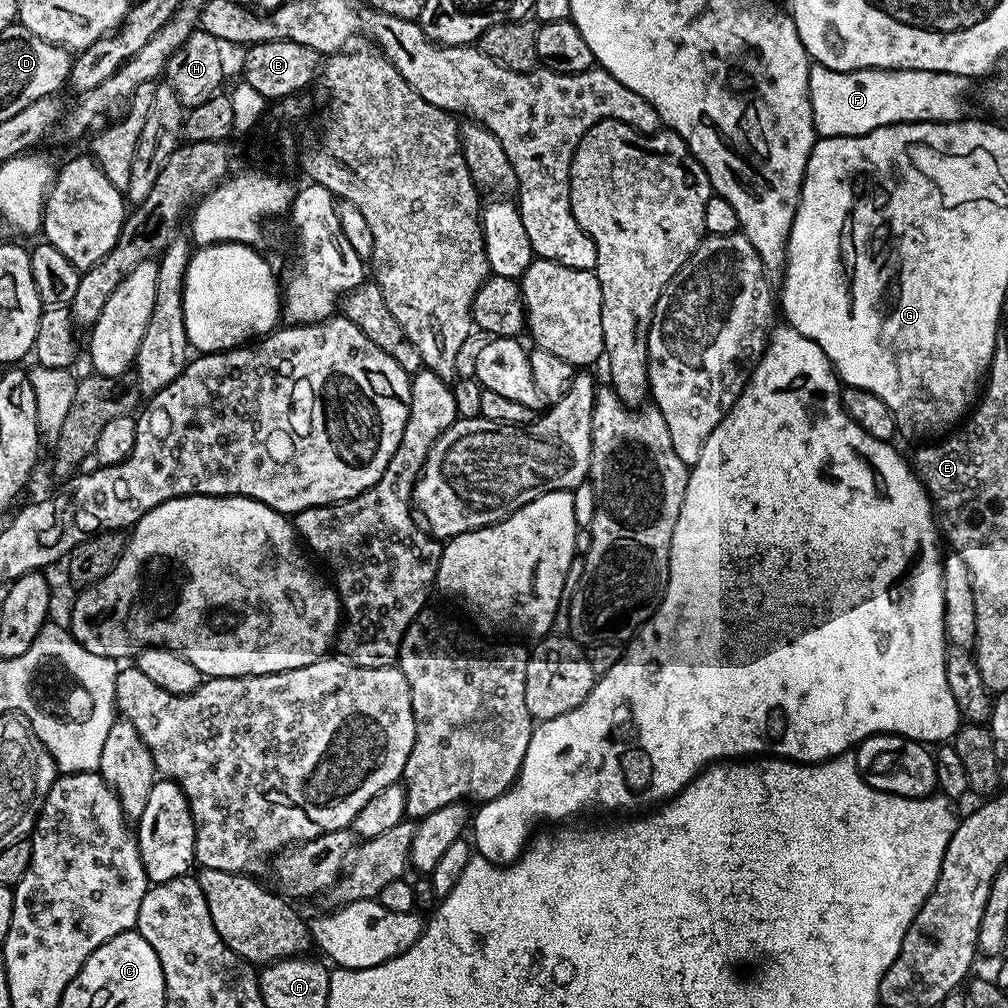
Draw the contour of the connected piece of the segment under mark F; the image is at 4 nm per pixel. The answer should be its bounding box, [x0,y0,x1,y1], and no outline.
[808,63,969,138]

